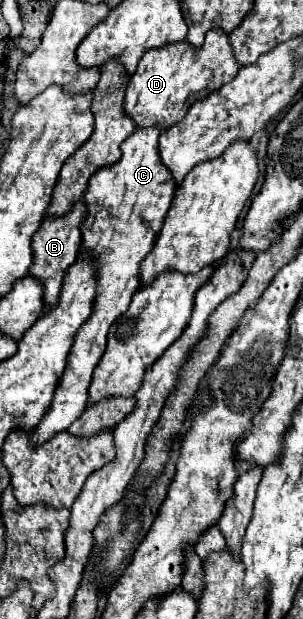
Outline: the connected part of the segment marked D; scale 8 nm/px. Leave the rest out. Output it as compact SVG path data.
M220 28L210 30L200 48L182 40L170 42L156 50L148 50L138 62L138 68L126 88L126 114L134 118L136 126L158 124L160 128L168 128L172 122L184 118L192 102L230 82L238 74L238 70L240 64L234 58L228 32Z

